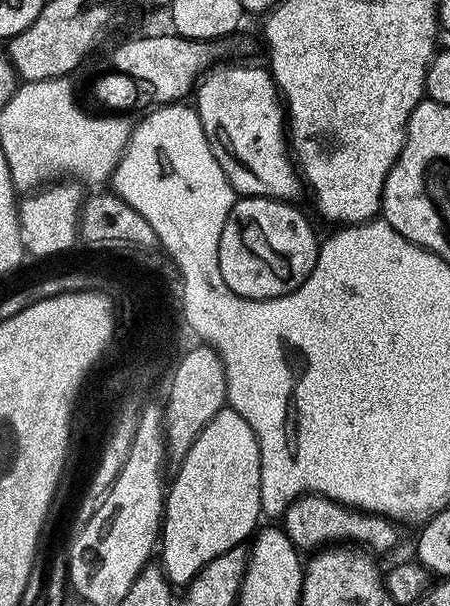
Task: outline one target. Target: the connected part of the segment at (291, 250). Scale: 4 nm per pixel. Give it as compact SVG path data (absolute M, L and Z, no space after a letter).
M241 196L234 201L227 224L223 224L223 232L215 242L219 272L223 272L223 280L231 292L244 298L278 298L290 294L305 283L307 276L311 276L317 259L319 237L313 231L312 224L305 219L304 212L296 210L293 205L289 200L252 196Z

